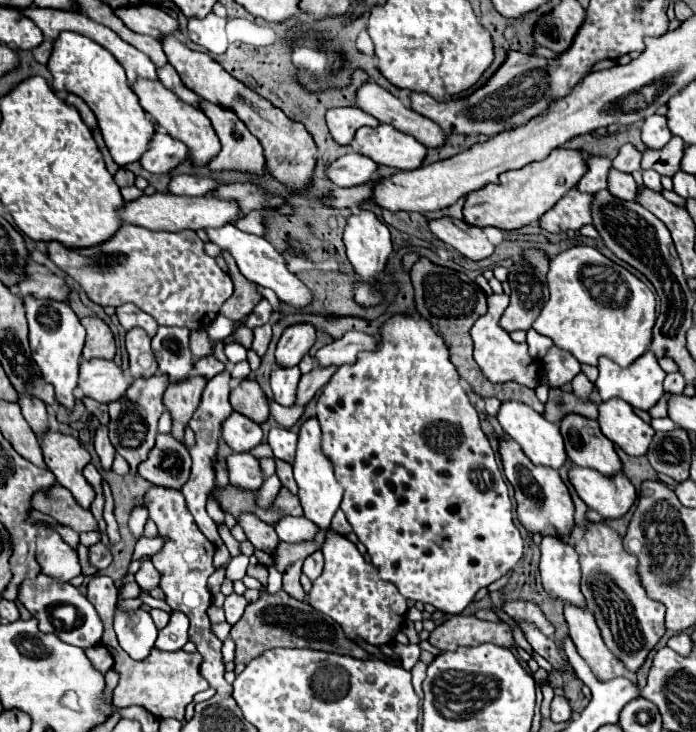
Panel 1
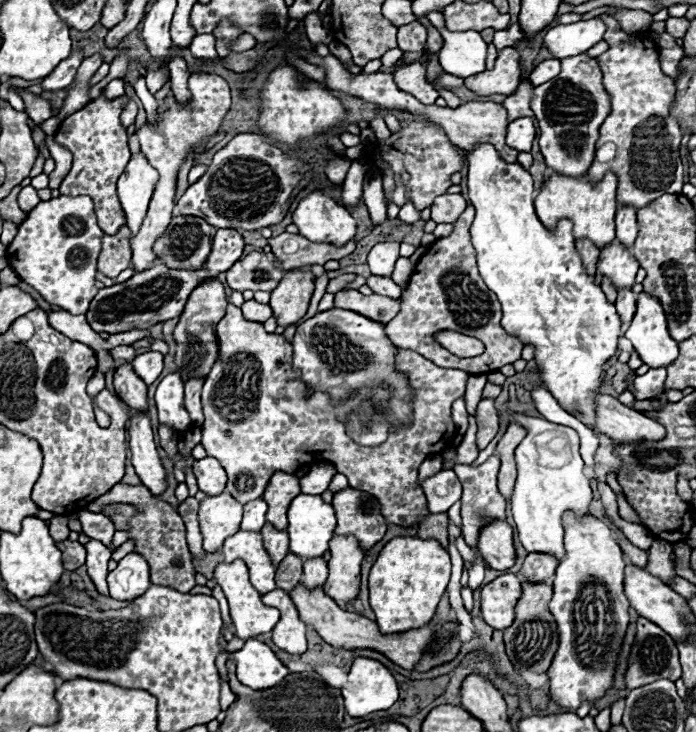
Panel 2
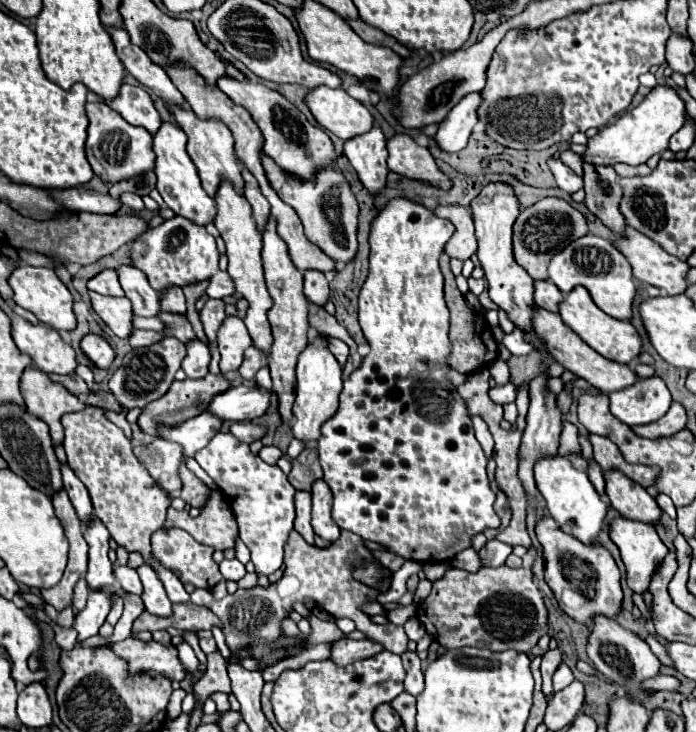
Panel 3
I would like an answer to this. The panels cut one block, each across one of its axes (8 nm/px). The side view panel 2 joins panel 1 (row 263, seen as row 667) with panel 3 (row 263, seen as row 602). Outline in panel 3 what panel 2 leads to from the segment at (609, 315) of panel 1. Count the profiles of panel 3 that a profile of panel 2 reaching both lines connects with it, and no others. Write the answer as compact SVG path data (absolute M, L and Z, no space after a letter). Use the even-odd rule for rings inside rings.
M582 236L576 242L572 242L570 246L566 246L560 254L556 254L550 260L548 266L550 272L550 280L558 286L560 292L570 292L576 286L584 286L594 304L604 310L608 316L616 318L616 320L630 320L632 318L632 302L636 296L636 284L634 284L634 276L632 276L632 268L628 264L628 260L624 258L624 254L620 250L616 250L616 246L610 240L604 240L600 236Z

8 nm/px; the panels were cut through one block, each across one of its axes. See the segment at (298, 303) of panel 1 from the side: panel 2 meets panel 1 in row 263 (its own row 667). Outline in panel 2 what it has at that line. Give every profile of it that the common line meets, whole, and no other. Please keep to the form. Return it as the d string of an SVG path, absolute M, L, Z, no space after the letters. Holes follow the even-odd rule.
M248 638L240 650L230 652L230 658L236 662L238 680L254 690L272 688L288 674L288 668L274 652L256 638Z

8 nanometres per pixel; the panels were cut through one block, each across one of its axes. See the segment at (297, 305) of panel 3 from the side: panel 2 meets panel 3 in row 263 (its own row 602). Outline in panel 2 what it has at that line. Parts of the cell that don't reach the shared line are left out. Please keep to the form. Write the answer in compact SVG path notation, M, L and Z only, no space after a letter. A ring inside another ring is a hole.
M276 588L262 596L266 606L280 610L280 620L272 630L272 642L288 652L288 654L302 654L306 652L306 626L298 620L296 606L292 604L288 592Z

